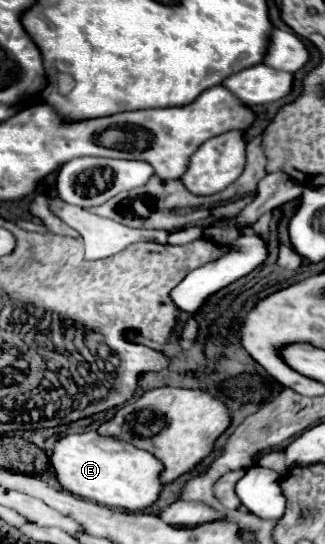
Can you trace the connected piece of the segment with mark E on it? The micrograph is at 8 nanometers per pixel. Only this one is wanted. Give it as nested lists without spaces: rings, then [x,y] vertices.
[[[96,431],[60,437],[54,443],[50,465],[58,483],[66,491],[106,507],[142,511],[148,505],[156,503],[162,489],[162,463],[154,455],[134,447],[132,443],[98,435]]]

